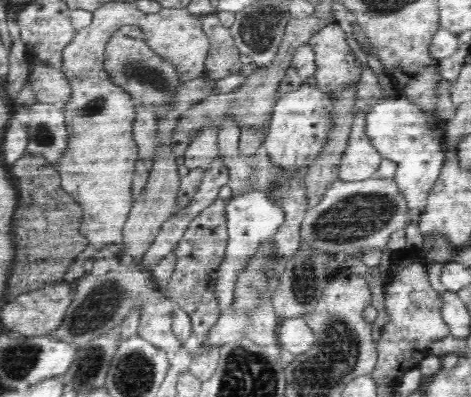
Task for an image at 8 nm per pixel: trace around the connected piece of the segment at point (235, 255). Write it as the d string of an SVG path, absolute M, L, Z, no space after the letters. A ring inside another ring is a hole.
M250 191L249 193L231 197L227 201L225 213L229 241L227 242L224 260L222 260L220 270L218 270L218 280L216 280L216 290L214 290L220 314L225 311L225 308L231 306L234 296L234 284L236 284L240 272L248 266L248 260L256 254L260 242L270 238L270 236L273 237L278 227L285 220L285 214L280 204L274 202L265 192L258 191Z

